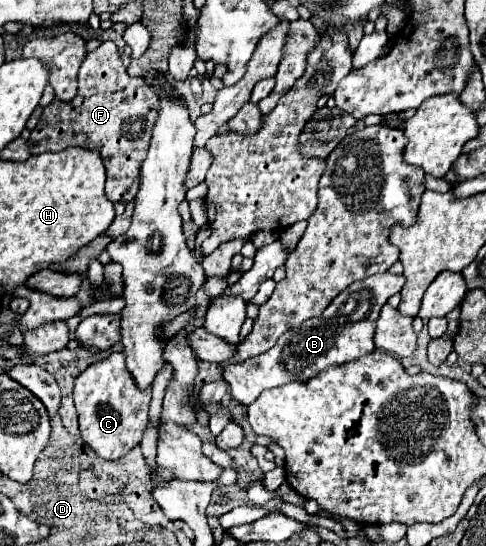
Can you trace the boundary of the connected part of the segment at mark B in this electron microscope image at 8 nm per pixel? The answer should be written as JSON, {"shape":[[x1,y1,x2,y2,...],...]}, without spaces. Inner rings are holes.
{"shape":[[390,272,352,282,320,316,308,318,302,322,302,326,298,326,298,330,288,330,282,334,276,346,272,346,268,352,238,364,230,364,222,372,222,378,230,386,232,400,242,406,250,406,258,394,262,394,262,390,276,388,286,382,308,382,314,378,314,374,318,374,318,370,326,370,326,366,342,366,356,360,356,322,374,322,386,300,400,292,402,286,404,276]]}

